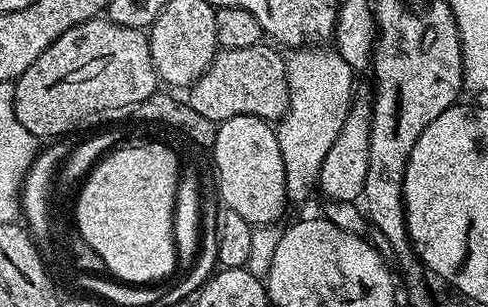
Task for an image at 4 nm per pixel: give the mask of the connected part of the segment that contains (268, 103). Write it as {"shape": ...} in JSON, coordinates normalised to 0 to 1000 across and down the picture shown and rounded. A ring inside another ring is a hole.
{"shape":[[[547,140],[486,160],[449,160],[428,218],[389,280],[379,329],[398,362],[436,397],[467,394],[486,375],[518,375],[537,394],[564,401],[588,371],[592,270],[588,205],[570,156]]]}

